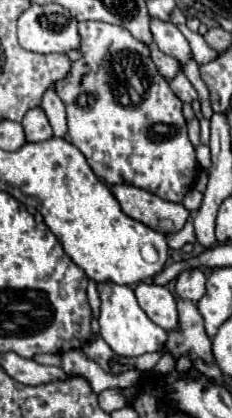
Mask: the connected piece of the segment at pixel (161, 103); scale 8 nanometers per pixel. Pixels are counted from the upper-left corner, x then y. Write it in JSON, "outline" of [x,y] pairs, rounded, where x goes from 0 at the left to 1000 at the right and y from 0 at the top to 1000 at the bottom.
{"outline":[[[341,50],[332,74],[349,84],[332,122],[358,136],[306,151],[280,189],[254,189],[237,199],[237,218],[289,256],[297,333],[366,371],[409,419],[435,423],[453,438],[556,438],[634,452],[694,476],[780,486],[789,471],[832,452],[858,390],[841,380],[841,352],[806,328],[806,299],[780,270],[789,246],[737,218],[728,194],[685,170],[668,170],[642,108],[582,93],[539,65],[478,55]]]}

